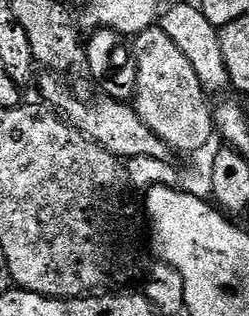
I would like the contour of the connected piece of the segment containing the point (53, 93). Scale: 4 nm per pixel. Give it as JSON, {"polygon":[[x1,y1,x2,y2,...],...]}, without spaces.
{"polygon":[[54,75,42,76,39,76,36,81,36,85,42,88,43,99,41,98,41,100,49,108,61,114,70,124,77,127,84,136,100,143,115,157,127,159,134,156,151,156,152,159,171,160,172,150,168,143,160,135,156,135,156,131,152,131,152,127,148,127,148,123,144,123,144,119,140,119,140,115,134,110,133,104,125,101,114,101,108,96,103,96,102,101,81,101,66,86,69,84,65,80]]}

